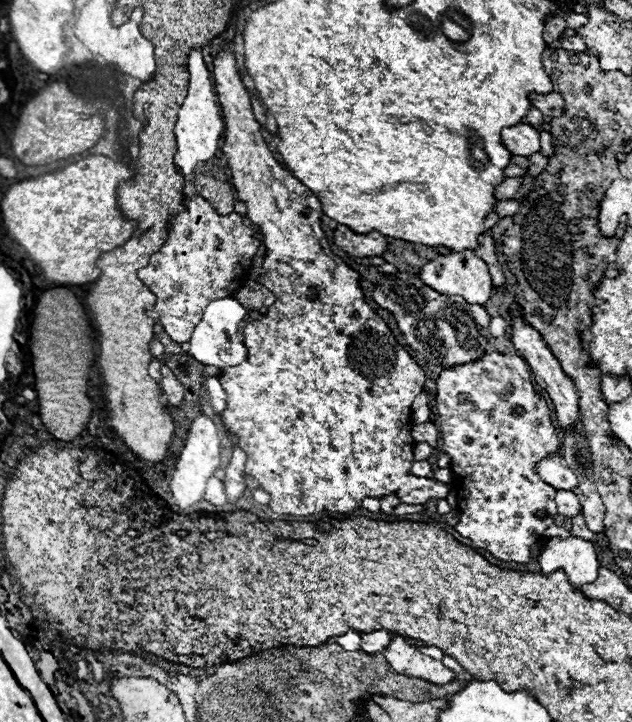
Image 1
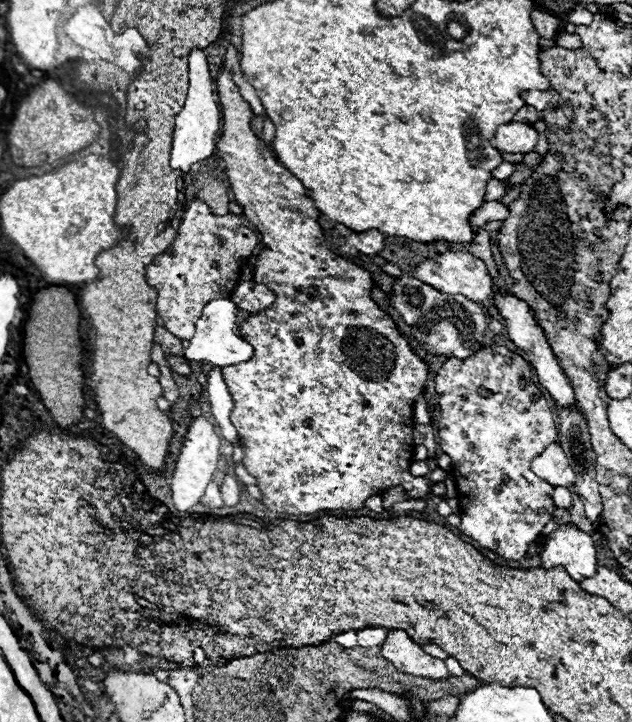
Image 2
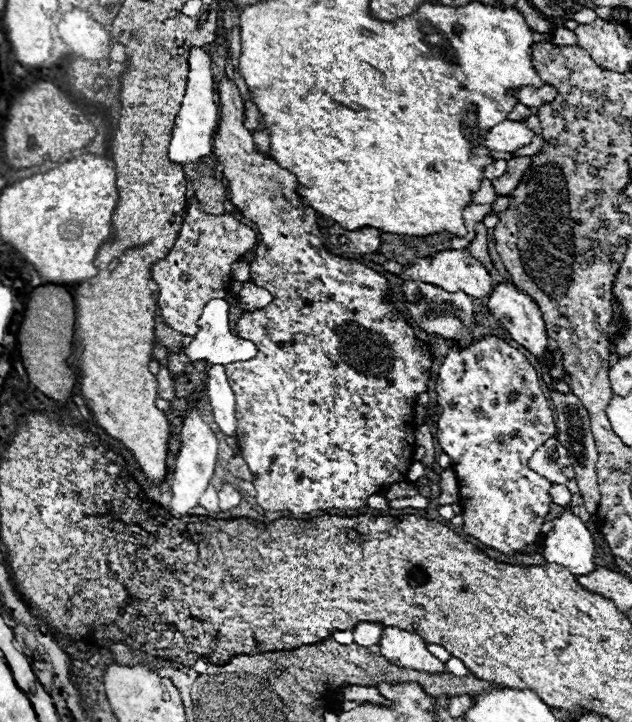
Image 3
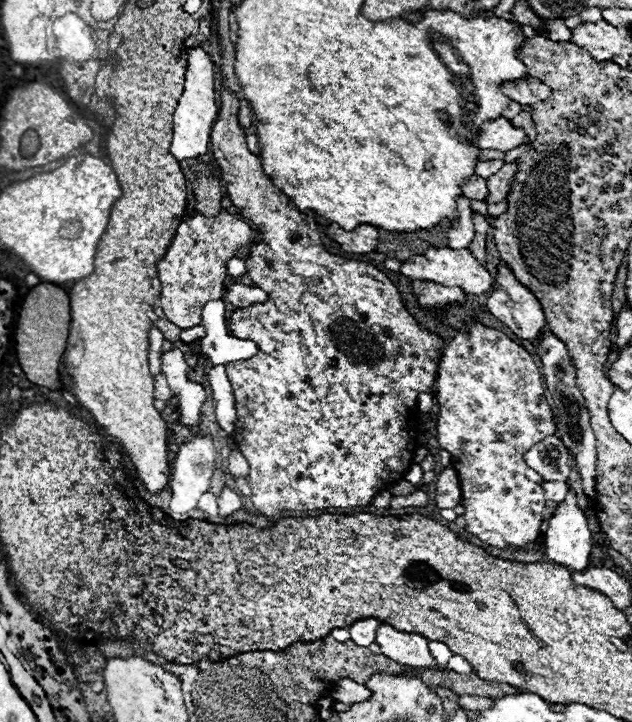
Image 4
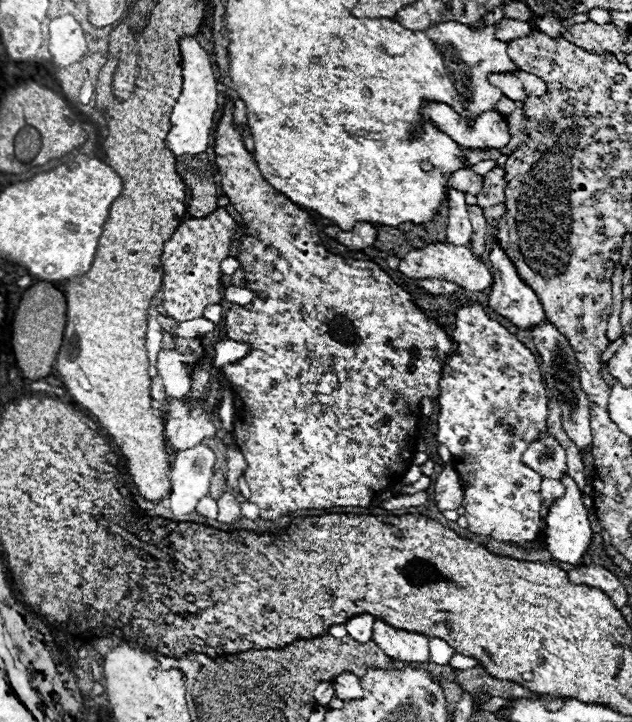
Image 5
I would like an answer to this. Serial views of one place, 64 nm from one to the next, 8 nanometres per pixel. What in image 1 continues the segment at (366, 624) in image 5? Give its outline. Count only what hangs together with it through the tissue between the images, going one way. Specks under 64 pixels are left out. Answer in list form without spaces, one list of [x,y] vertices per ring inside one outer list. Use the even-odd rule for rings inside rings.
[[[374,630],[374,632],[362,632],[360,634],[360,648],[368,654],[384,652],[386,644],[390,644],[390,632],[388,630]]]

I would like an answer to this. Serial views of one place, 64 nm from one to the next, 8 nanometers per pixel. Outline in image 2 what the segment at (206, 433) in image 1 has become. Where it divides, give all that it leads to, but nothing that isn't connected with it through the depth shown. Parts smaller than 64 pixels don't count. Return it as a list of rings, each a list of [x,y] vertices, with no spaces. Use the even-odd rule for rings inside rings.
[[[194,418],[184,434],[184,446],[176,460],[176,468],[174,468],[174,474],[170,480],[172,502],[178,512],[186,512],[188,508],[192,508],[194,504],[200,502],[208,482],[212,480],[212,476],[216,472],[218,458],[220,458],[220,438],[218,438],[214,426],[210,422],[206,422],[204,418]]]

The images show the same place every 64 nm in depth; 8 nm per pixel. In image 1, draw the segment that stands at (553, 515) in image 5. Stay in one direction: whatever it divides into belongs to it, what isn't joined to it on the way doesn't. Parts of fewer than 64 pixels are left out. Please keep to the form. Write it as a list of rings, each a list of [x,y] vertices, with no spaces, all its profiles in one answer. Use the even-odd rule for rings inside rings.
[[[576,536],[568,538],[550,538],[544,552],[538,558],[544,574],[550,574],[558,568],[566,572],[574,586],[582,586],[594,582],[598,576],[598,558],[592,542]]]

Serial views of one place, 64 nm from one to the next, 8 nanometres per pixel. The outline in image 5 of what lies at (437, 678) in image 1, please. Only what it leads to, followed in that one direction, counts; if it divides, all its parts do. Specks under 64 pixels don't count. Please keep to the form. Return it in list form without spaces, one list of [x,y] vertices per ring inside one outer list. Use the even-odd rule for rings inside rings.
[[[374,620],[374,642],[382,652],[400,662],[428,662],[428,636],[398,630],[382,620]]]

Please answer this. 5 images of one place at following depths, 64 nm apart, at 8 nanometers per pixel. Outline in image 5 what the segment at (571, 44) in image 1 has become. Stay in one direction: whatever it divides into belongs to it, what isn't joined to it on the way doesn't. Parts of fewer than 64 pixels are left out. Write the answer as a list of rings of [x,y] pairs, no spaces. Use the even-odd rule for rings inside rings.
[[[534,16],[534,28],[548,34],[548,36],[560,36],[562,32],[562,24],[556,18],[542,18],[542,16]]]

